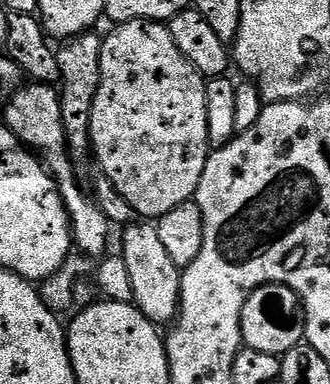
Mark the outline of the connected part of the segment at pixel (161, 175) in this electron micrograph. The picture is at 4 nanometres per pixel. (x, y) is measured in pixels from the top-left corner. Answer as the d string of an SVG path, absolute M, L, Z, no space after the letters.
M132 19L130 23L123 23L112 28L114 31L104 36L101 44L101 84L99 93L95 97L95 109L91 113L91 144L92 154L101 162L100 170L111 181L115 181L115 189L131 201L131 205L137 210L138 216L149 221L156 221L162 215L171 213L175 205L183 205L190 202L196 196L197 186L203 177L203 169L207 165L211 151L209 134L207 133L207 93L205 92L206 76L201 75L183 53L179 53L179 45L175 45L175 37L171 37L168 26L164 22L152 19Z

